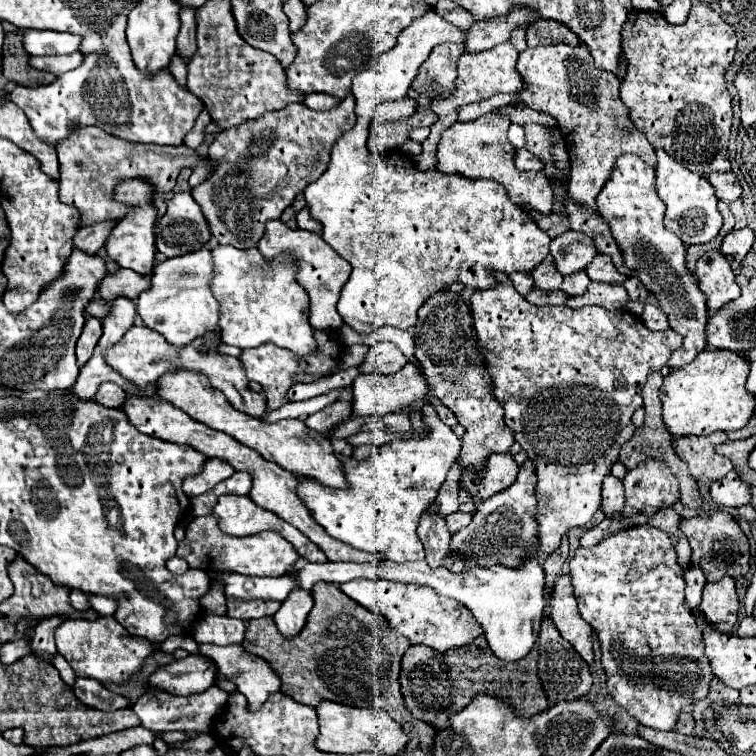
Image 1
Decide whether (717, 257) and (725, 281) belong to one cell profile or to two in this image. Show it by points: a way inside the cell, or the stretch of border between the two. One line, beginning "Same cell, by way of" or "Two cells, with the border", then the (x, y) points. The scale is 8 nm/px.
Same cell, by way of (716, 271)

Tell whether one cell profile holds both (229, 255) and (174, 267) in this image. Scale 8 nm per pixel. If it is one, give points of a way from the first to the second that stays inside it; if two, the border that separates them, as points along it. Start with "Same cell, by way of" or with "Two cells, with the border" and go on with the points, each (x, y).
Two cells, with the border (212, 250), (213, 273), (212, 279), (210, 279), (210, 289), (220, 304), (219, 328)

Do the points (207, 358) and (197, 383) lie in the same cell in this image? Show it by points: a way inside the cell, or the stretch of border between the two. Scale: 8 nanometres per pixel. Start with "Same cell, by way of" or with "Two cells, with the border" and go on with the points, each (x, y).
Two cells, with the border (173, 371), (190, 370), (204, 374), (209, 379), (211, 386), (220, 390), (223, 394)

